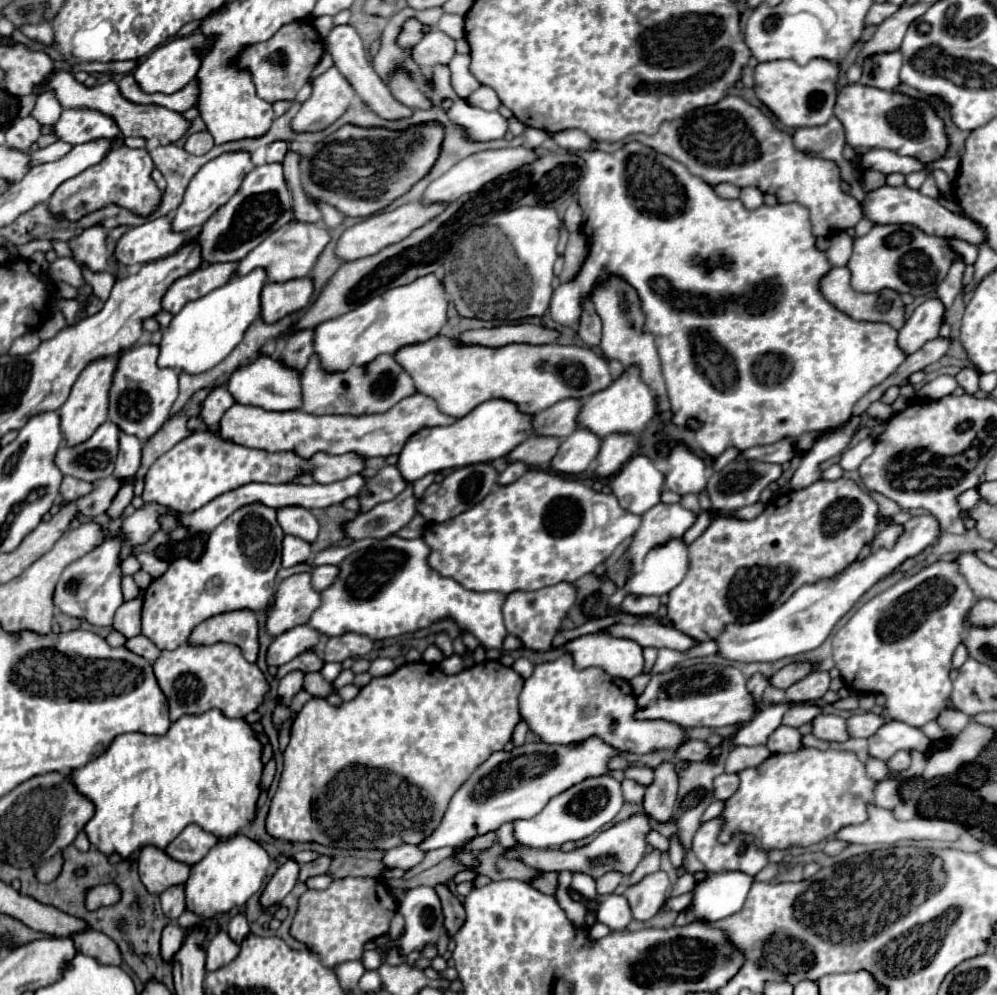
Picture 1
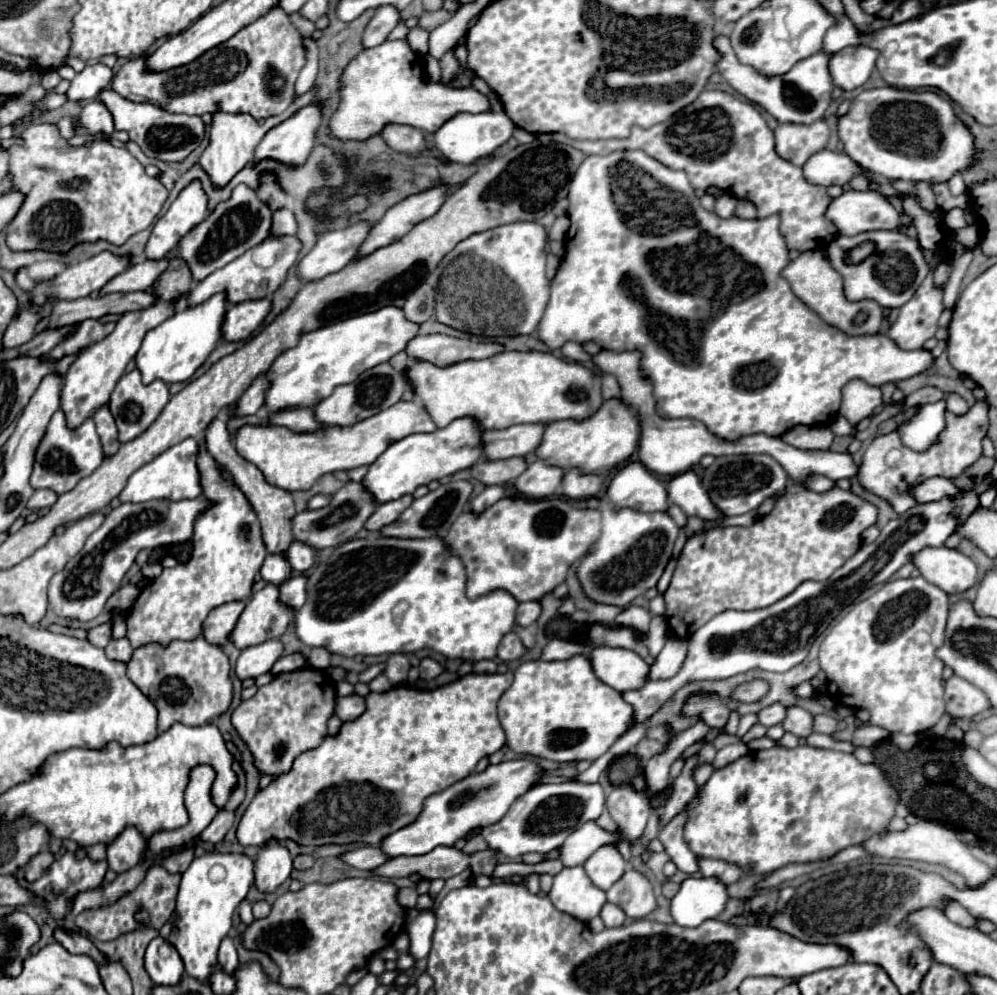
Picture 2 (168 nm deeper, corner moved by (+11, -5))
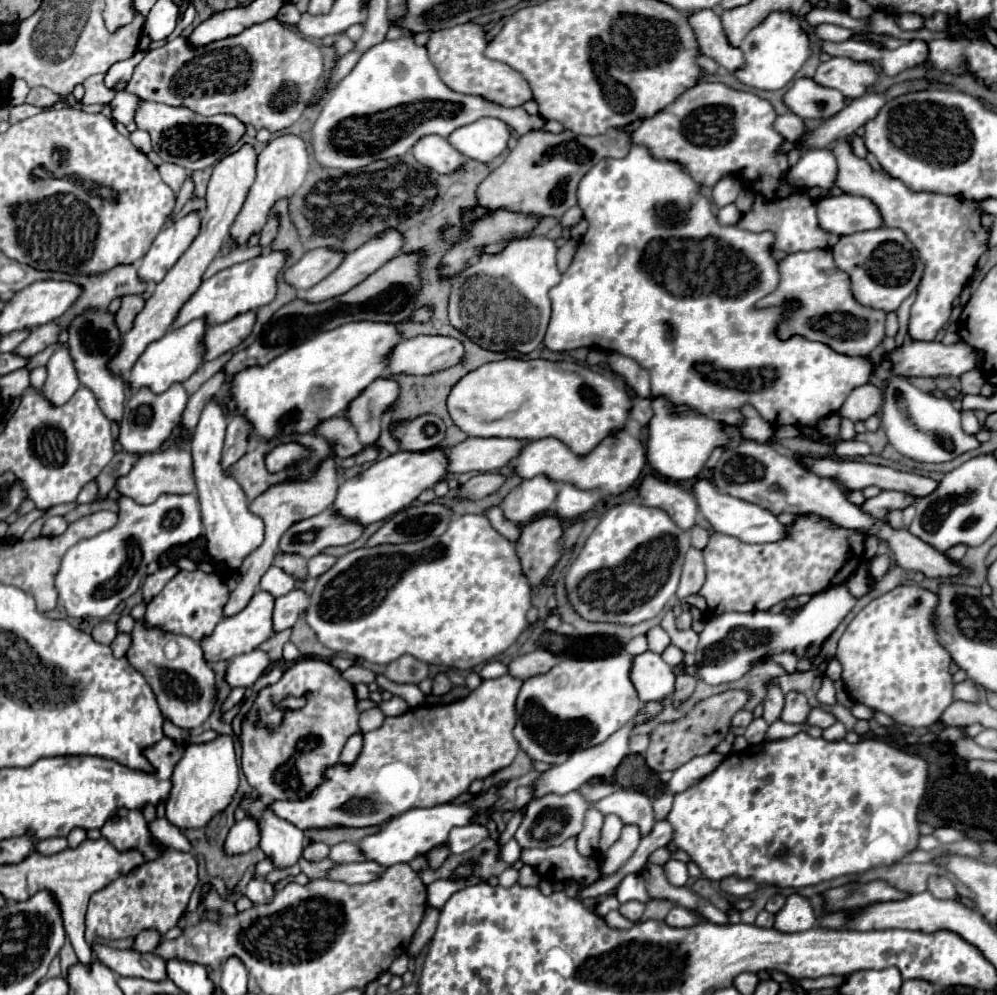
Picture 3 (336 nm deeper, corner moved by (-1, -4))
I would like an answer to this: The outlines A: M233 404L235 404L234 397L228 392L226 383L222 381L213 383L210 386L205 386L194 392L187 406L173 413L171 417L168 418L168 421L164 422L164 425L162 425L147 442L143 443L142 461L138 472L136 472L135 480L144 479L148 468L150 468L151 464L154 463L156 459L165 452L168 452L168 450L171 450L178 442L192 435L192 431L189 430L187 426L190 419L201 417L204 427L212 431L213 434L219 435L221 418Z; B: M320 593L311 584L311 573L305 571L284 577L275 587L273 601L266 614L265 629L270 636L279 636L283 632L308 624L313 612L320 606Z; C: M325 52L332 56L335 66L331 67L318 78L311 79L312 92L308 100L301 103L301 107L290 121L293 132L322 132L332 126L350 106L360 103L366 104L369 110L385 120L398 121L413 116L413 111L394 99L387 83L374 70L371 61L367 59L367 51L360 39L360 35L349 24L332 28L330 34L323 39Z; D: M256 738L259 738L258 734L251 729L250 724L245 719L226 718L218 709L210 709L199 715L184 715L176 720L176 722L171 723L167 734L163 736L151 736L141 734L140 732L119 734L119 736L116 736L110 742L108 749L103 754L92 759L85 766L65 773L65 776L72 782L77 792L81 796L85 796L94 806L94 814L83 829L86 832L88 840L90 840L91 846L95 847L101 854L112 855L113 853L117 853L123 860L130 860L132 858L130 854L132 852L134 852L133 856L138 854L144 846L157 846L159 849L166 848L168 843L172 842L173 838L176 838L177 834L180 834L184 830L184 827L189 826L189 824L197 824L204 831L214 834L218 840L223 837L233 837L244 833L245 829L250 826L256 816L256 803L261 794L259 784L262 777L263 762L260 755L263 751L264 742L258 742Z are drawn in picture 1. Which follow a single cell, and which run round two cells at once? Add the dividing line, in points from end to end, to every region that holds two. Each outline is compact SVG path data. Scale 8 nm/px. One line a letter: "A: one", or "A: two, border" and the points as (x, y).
A: two, border (217, 383), (201, 403), (201, 416)
B: one
C: two, border (335, 66), (349, 83), (357, 99)
D: one

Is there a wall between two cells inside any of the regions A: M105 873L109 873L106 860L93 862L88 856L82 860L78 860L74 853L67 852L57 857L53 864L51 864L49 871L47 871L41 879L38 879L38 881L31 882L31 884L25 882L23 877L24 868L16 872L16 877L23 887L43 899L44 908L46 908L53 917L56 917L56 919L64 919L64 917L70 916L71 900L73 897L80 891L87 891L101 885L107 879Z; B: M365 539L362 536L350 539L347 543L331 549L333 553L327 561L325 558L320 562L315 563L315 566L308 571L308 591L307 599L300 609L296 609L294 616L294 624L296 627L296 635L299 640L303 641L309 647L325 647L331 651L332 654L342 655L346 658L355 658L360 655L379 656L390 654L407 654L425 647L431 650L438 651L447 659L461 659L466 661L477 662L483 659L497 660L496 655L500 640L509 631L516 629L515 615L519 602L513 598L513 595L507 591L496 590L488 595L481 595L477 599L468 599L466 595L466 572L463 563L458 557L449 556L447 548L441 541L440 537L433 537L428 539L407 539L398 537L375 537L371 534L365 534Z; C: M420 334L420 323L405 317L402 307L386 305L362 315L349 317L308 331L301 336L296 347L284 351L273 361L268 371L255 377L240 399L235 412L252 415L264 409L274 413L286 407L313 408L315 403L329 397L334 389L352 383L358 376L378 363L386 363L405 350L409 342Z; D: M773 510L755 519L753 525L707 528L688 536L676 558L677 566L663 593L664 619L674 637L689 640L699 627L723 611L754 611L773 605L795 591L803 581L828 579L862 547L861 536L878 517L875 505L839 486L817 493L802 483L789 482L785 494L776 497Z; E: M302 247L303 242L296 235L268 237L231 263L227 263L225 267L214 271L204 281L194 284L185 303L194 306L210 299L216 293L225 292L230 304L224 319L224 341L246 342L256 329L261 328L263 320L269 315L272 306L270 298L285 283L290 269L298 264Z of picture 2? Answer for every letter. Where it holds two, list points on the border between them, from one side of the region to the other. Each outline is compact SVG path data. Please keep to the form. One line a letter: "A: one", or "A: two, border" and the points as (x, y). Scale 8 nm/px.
A: one
B: one
C: two, border (268, 371), (267, 376), (270, 385), (264, 394), (263, 408)
D: one
E: two, border (269, 298), (243, 300), (230, 304)

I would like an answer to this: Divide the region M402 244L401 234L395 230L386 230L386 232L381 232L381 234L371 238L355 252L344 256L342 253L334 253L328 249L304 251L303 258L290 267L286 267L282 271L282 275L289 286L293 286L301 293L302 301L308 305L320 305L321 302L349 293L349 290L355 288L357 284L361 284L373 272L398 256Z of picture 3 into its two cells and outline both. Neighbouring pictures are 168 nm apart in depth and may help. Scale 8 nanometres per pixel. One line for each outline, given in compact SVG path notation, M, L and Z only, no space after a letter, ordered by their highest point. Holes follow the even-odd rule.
M395 230L381 232L381 234L371 238L369 242L366 242L365 245L355 250L355 252L344 255L337 269L331 272L329 276L323 278L321 282L315 284L313 288L301 292L300 296L302 301L308 305L320 305L321 302L326 302L331 300L331 298L340 297L341 294L349 293L349 290L355 288L357 284L361 284L361 282L371 276L373 272L379 270L381 266L385 265L389 260L392 260L392 258L395 258L395 256L398 256L402 244L403 237Z
M314 249L304 251L304 256L282 271L283 278L289 286L298 292L313 288L323 278L329 276L341 264L342 253L334 253L328 249Z

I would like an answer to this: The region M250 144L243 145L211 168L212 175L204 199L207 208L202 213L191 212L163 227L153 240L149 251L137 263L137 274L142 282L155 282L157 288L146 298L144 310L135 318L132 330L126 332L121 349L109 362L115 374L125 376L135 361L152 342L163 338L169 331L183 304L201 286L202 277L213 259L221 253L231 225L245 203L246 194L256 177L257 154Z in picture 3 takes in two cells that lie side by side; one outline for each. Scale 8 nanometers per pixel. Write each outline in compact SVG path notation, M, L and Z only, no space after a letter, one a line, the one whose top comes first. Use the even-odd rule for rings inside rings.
M250 144L243 145L237 152L232 152L211 168L212 175L208 180L208 187L204 199L207 208L200 213L201 227L199 234L193 239L189 249L183 253L176 265L173 265L169 273L161 282L156 283L157 288L153 295L146 298L144 310L135 318L132 330L126 332L121 349L109 362L109 368L115 374L125 376L131 370L135 361L145 352L152 342L163 338L169 331L172 322L176 318L183 304L193 296L193 293L201 286L202 277L213 259L221 253L221 247L226 241L231 225L245 203L246 194L256 177L257 154Z
M191 212L163 227L153 240L149 251L137 263L142 282L161 282L176 265L179 257L189 249L201 227L200 213Z

